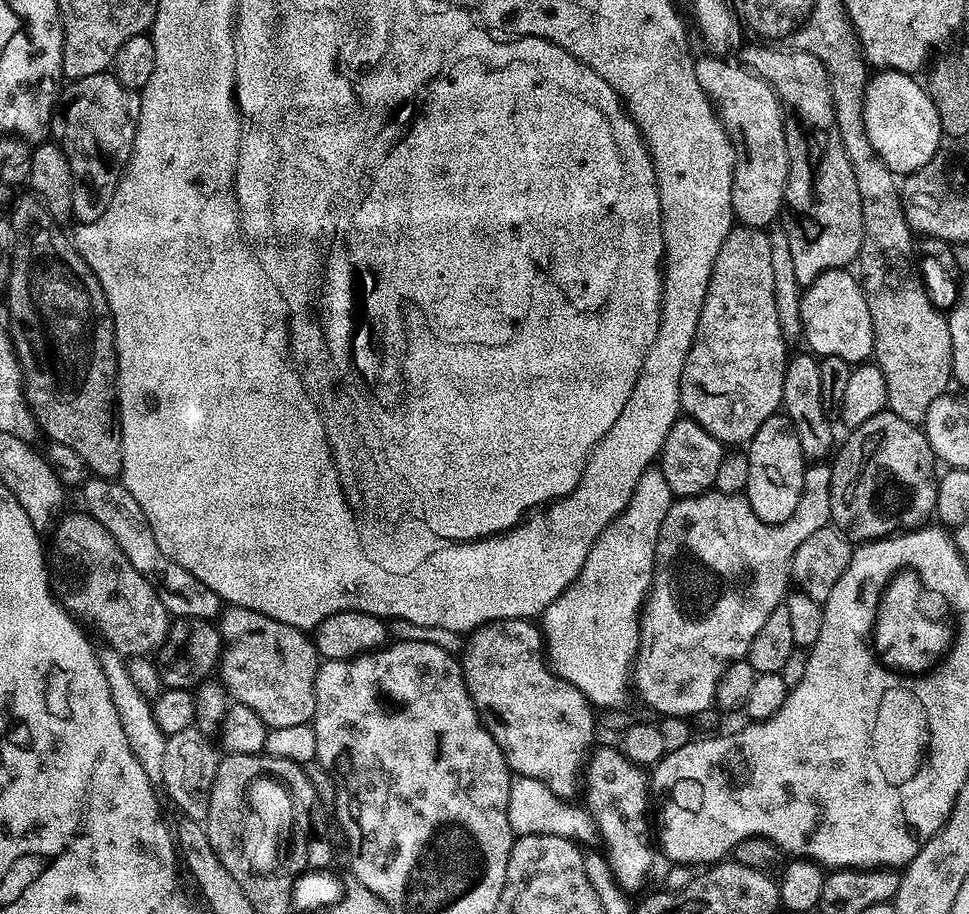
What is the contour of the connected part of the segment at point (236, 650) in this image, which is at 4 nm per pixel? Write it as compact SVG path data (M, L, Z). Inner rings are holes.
M225 607L218 617L220 636L224 640L222 653L222 683L228 695L237 704L250 706L268 728L278 726L302 726L316 715L316 675L322 663L322 657L307 631L286 626L266 614L258 614L245 608Z

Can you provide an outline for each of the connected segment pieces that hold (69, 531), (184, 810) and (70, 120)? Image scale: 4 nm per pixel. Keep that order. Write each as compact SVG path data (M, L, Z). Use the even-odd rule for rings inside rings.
M65 515L59 521L56 535L56 548L60 551L60 560L65 564L64 576L72 584L59 585L58 596L65 608L72 613L73 617L81 618L85 616L94 627L100 630L103 640L109 647L118 650L118 654L122 654L125 658L133 656L151 657L152 652L156 652L168 640L168 623L170 617L166 606L162 606L160 595L154 590L154 586L150 582L146 582L146 578L142 578L142 574L138 574L138 570L134 570L134 566L130 566L130 562L126 558L126 554L122 554L122 550L118 546L118 542L114 542L114 538L110 538L110 534L106 531L95 518L89 515L78 516Z
M194 726L179 731L168 737L164 757L162 757L159 778L161 789L185 819L203 823L209 812L209 792L213 785L214 774L217 773L219 751L216 752L209 737Z
M108 72L73 80L63 89L52 114L50 136L66 154L74 182L73 217L81 224L102 218L114 190L132 157L134 134L140 113L140 93L132 92Z

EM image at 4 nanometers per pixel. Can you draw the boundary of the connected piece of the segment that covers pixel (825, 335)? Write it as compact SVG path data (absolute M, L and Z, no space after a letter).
M848 268L826 270L814 283L807 285L800 298L800 317L802 336L808 339L809 353L817 357L842 358L855 366L872 356L874 326L870 322L870 306L866 306L861 281L850 273Z

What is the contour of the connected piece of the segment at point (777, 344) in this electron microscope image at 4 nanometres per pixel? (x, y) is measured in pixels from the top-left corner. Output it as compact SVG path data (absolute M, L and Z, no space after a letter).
M733 227L718 250L718 258L714 262L714 270L710 274L710 282L706 290L706 298L702 302L702 314L698 318L698 330L694 334L694 342L690 346L690 354L686 354L686 366L682 366L682 382L680 383L680 406L685 417L696 420L714 438L718 438L725 446L744 446L758 434L758 426L766 422L766 418L777 415L784 403L784 379L786 366L790 359L789 341L782 334L782 326L778 326L778 306L774 306L774 269L770 263L770 238L763 228Z

